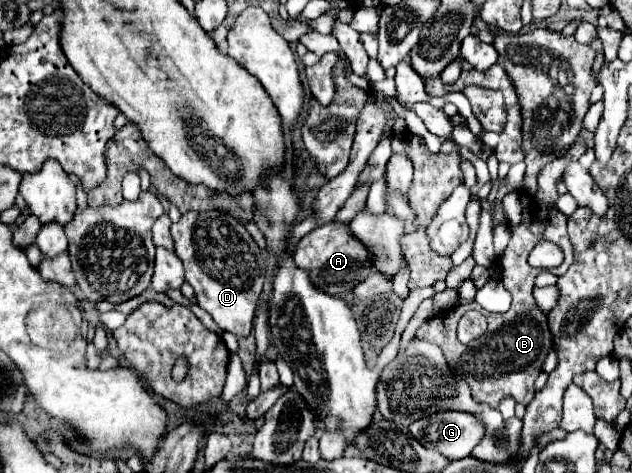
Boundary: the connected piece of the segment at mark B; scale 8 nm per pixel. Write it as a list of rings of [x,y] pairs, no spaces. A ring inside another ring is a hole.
[[[509,192],[503,198],[503,208],[507,212],[509,228],[511,228],[513,238],[511,238],[505,254],[499,258],[499,264],[501,264],[501,282],[503,282],[503,286],[507,286],[509,292],[513,292],[511,310],[505,312],[505,314],[491,314],[475,302],[461,304],[461,306],[457,306],[457,308],[453,308],[445,314],[439,314],[433,320],[425,322],[417,332],[419,338],[437,344],[445,352],[445,358],[449,358],[449,364],[453,368],[459,368],[459,374],[467,372],[467,382],[471,384],[473,398],[477,398],[479,402],[485,402],[493,408],[497,408],[499,402],[507,396],[515,398],[515,402],[521,402],[525,406],[533,400],[535,378],[537,378],[537,374],[539,374],[539,370],[545,362],[545,356],[547,356],[549,348],[553,346],[551,332],[549,332],[549,326],[547,326],[547,316],[537,308],[535,298],[533,298],[535,276],[541,272],[541,268],[529,266],[527,258],[529,258],[531,250],[537,246],[539,240],[549,240],[549,242],[561,246],[561,250],[565,254],[565,260],[563,260],[561,266],[550,269],[550,272],[558,277],[565,274],[567,268],[573,262],[573,248],[571,248],[571,242],[569,242],[569,236],[567,236],[567,216],[557,212],[555,218],[551,218],[549,226],[545,228],[543,236],[533,236],[529,232],[529,224],[533,222],[531,206],[535,206],[533,198],[529,198],[523,192]],[[467,310],[481,312],[489,320],[489,326],[491,326],[491,330],[483,338],[479,338],[477,342],[471,342],[469,346],[461,344],[457,340],[457,332],[455,332],[459,318]]]

